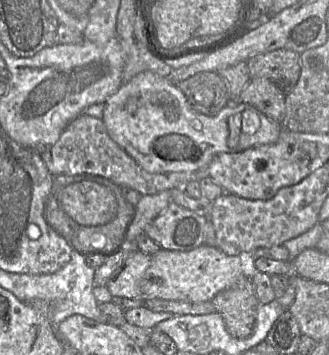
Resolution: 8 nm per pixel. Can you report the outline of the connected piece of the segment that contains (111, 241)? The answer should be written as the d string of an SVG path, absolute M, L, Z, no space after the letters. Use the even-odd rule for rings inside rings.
M58 174L53 176L52 192L45 205L45 219L47 223L62 237L69 241L73 250L82 254L103 253L110 255L124 246L124 239L127 229L133 219L135 206L132 205L123 195L122 188L111 180L95 174L67 175ZM83 180L94 181L109 188L117 201L117 214L115 218L107 224L101 226L80 226L70 218L60 205L60 192L71 183Z

